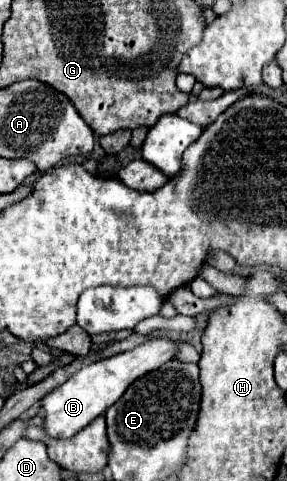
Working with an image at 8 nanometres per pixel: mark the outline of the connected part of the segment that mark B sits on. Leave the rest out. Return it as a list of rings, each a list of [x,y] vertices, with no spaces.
[[[164,335],[150,337],[136,349],[124,351],[120,355],[100,359],[84,369],[80,369],[76,375],[72,375],[66,383],[56,387],[52,393],[48,393],[42,399],[44,409],[44,429],[52,437],[72,437],[80,429],[84,429],[92,419],[102,415],[110,405],[118,401],[118,397],[128,389],[130,383],[134,383],[138,377],[162,367],[170,359],[176,357],[180,343],[174,339],[168,339]]]

